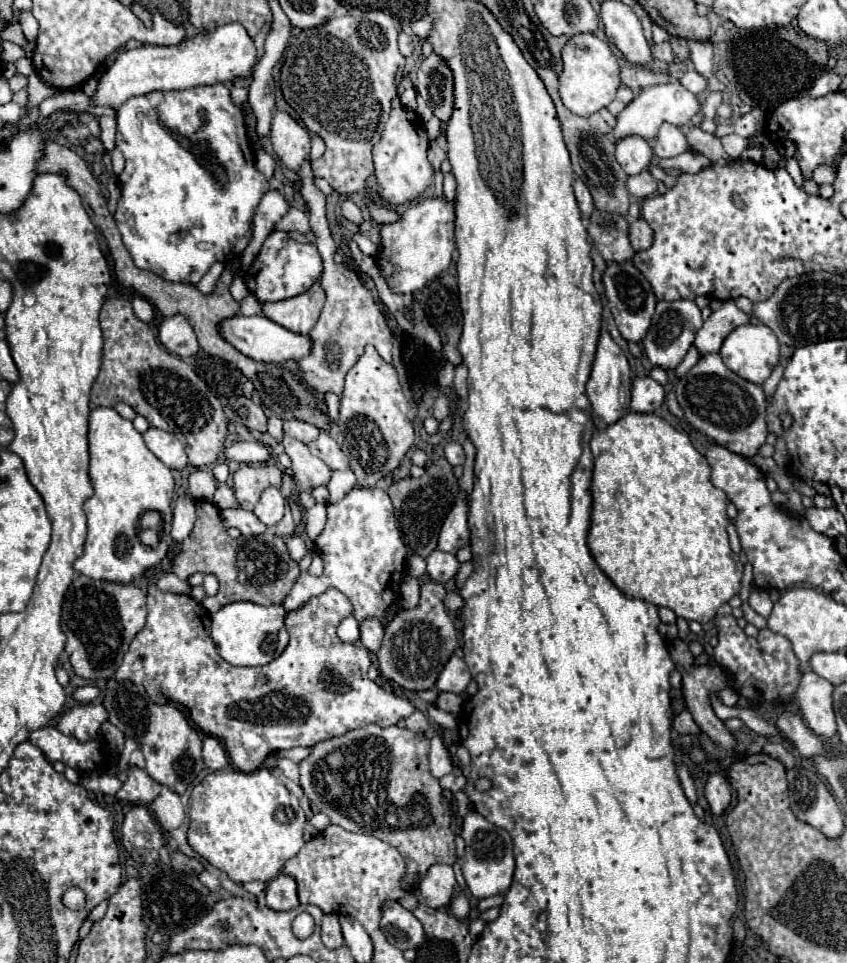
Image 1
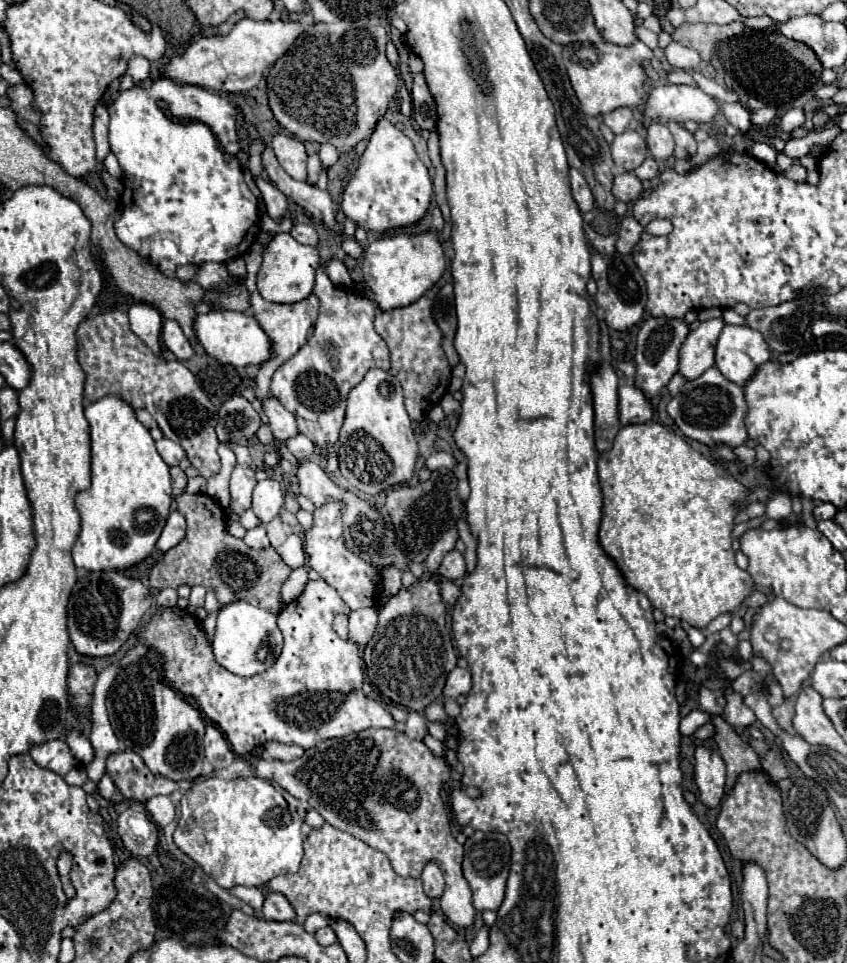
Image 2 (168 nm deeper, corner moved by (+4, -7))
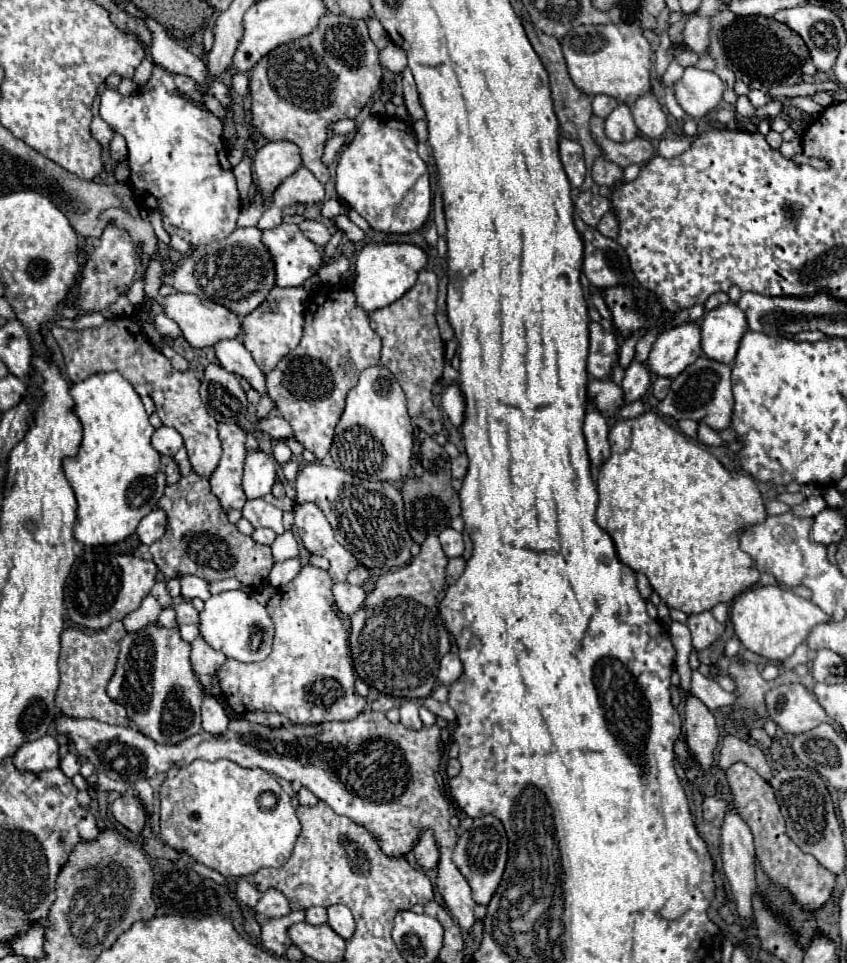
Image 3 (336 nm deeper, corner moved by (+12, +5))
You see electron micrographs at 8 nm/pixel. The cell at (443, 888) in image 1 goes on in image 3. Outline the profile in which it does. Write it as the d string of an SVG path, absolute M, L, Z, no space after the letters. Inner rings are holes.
M423 830L415 848L413 848L413 854L417 858L417 864L425 870L431 870L437 866L437 860L439 860L439 850L437 850L437 844L435 844L435 836L433 836L433 830Z

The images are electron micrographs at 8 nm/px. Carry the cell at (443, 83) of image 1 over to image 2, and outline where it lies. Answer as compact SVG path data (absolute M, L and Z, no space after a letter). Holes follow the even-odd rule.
M423 72L415 74L413 78L411 98L413 98L413 116L419 128L433 130L437 126L437 106L435 106L435 98L429 94Z

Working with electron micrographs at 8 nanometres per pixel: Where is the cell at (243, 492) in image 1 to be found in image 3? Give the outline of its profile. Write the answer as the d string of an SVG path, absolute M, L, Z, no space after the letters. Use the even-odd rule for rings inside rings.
M219 424L219 440L223 444L223 456L211 476L211 490L219 498L223 512L241 510L245 504L245 492L241 488L245 432L237 424Z

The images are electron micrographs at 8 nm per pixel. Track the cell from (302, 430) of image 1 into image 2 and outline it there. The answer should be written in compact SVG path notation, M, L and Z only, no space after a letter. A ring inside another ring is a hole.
M273 396L267 398L265 406L263 406L267 418L269 418L269 426L273 430L273 436L275 440L279 442L287 442L289 438L297 436L299 430L297 430L297 420L293 418L293 414Z

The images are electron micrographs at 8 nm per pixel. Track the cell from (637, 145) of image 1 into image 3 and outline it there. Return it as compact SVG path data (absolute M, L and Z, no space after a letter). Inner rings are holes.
M619 104L607 118L605 118L605 134L615 142L627 142L633 140L639 130L633 122L631 110L625 104Z

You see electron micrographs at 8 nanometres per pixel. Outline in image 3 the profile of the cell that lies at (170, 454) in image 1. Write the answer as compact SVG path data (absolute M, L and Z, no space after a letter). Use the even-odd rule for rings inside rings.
M161 426L159 430L155 430L155 434L153 434L153 438L151 438L151 444L153 444L153 448L155 448L159 454L173 456L173 454L183 446L183 438L181 438L181 434L179 434L175 428Z

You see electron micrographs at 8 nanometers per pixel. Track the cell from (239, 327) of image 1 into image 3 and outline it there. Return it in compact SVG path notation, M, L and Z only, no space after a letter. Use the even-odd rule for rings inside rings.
M185 292L169 294L161 300L161 306L163 306L163 314L177 322L177 326L183 332L183 338L193 348L213 346L219 340L237 338L237 334L239 334L239 318L231 310L227 310L225 306L219 306L215 302L209 302L209 300L201 300L195 294L185 294Z

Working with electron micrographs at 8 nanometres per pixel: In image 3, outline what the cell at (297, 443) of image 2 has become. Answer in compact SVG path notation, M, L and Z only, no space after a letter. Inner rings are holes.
M273 414L273 416L267 416L267 418L259 418L259 428L267 434L271 434L275 440L285 440L285 438L291 438L293 436L293 430L289 426L289 422L285 422L285 418Z

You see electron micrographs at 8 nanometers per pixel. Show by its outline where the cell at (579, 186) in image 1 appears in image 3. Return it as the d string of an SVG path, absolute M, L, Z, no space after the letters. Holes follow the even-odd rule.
M561 138L559 140L559 156L563 162L563 168L567 172L567 178L573 188L579 188L585 178L585 162L583 162L583 148L579 142Z

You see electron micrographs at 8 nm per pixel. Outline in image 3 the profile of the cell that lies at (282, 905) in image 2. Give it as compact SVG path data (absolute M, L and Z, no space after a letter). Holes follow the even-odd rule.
M267 890L255 906L255 912L263 918L281 918L291 912L289 900L279 890Z

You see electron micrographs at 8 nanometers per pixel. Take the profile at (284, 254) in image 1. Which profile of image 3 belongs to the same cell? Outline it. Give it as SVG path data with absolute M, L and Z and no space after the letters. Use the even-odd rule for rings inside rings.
M297 224L263 230L263 244L275 260L277 286L303 286L323 266L323 256Z

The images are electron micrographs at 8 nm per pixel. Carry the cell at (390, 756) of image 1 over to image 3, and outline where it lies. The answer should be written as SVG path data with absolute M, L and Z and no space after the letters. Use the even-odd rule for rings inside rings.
M375 710L361 712L355 720L347 722L323 722L315 726L287 724L281 728L251 724L239 716L229 720L229 726L221 736L201 730L199 734L193 734L193 738L185 738L185 742L177 742L177 746L157 744L129 726L111 726L91 718L71 718L65 714L55 718L55 730L75 744L77 754L83 760L89 760L95 766L95 772L105 772L109 778L127 784L139 778L149 780L169 768L183 768L197 758L209 762L227 758L243 768L263 768L289 782L303 784L337 814L365 826L379 840L379 846L387 856L405 856L419 840L419 832L431 828L441 852L436 886L449 912L465 932L471 932L475 924L471 888L451 860L457 834L449 824L449 802L435 780L441 764L441 750L437 758L437 738L441 740L437 724L423 730L409 730L389 722L383 712Z

